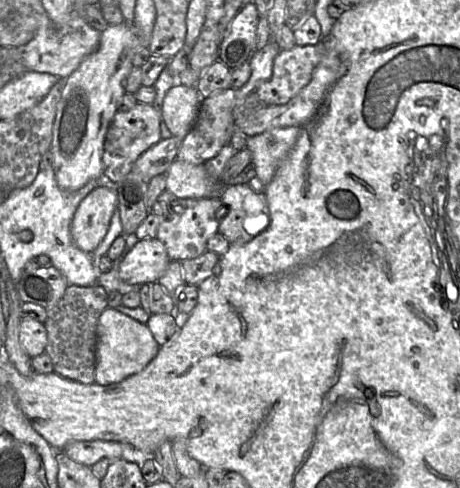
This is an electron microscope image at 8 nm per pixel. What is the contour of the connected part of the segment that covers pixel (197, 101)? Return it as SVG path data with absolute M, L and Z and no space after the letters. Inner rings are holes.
M174 85L166 93L161 115L173 136L183 139L198 115L202 97L196 87Z

